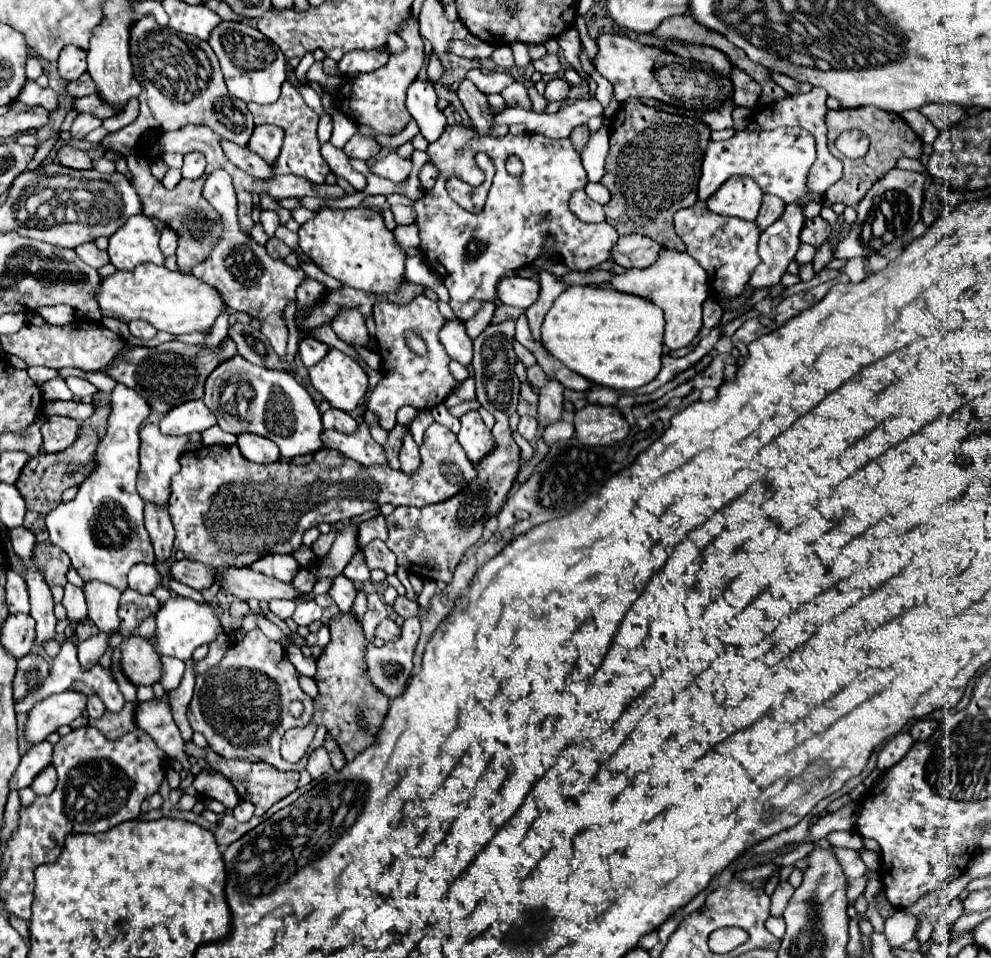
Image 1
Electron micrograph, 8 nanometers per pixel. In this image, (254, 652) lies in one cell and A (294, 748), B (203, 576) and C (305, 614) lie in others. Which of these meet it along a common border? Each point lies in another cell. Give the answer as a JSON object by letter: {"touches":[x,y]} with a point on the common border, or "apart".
{"A":{"touches":[309,743]},"B":"apart","C":"apart"}

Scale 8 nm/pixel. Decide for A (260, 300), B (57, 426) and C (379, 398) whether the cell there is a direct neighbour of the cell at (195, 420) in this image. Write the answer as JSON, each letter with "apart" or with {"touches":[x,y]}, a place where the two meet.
{"A":"apart","B":"apart","C":"apart"}

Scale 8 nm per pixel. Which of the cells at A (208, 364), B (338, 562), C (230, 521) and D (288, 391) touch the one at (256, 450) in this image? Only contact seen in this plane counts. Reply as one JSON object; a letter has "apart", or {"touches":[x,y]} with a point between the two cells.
{"A":"apart","B":"apart","C":{"touches":[252,460]},"D":{"touches":[264,437]}}

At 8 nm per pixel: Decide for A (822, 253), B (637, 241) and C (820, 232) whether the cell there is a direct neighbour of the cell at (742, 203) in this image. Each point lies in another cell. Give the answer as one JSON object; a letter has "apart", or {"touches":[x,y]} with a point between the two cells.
{"A":"apart","B":"apart","C":"apart"}

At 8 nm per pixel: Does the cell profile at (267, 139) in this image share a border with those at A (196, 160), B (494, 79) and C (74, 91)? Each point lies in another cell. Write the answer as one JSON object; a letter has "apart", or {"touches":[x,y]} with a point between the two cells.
{"A":"apart","B":"apart","C":"apart"}

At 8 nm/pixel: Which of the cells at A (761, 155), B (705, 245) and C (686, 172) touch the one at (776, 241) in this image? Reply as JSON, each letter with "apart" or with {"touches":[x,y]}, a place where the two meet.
{"A":{"touches":[794,205]},"B":{"touches":[759,258]},"C":"apart"}

